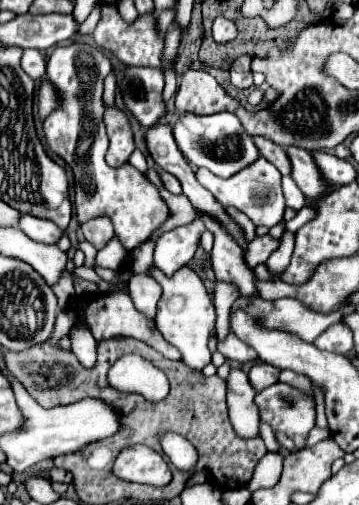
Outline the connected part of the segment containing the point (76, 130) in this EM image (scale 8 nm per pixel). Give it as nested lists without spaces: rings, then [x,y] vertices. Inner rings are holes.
[[[74,43],[68,47],[58,47],[48,59],[48,81],[52,83],[58,97],[58,109],[54,109],[44,119],[44,133],[48,147],[60,155],[74,171],[76,179],[76,215],[84,223],[88,219],[108,215],[114,225],[114,233],[120,243],[132,251],[162,223],[170,217],[166,201],[160,197],[158,189],[142,177],[132,165],[122,165],[118,169],[104,161],[106,155],[106,129],[104,129],[104,79],[110,73],[110,61],[102,49],[88,43]]]

